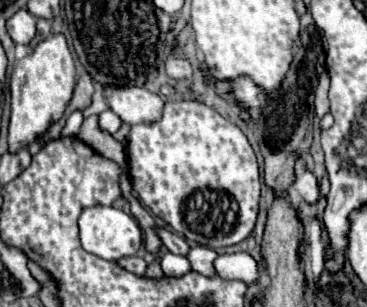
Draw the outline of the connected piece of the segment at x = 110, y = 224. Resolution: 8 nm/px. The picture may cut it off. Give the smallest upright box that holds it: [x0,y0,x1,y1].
[78,206,142,260]

